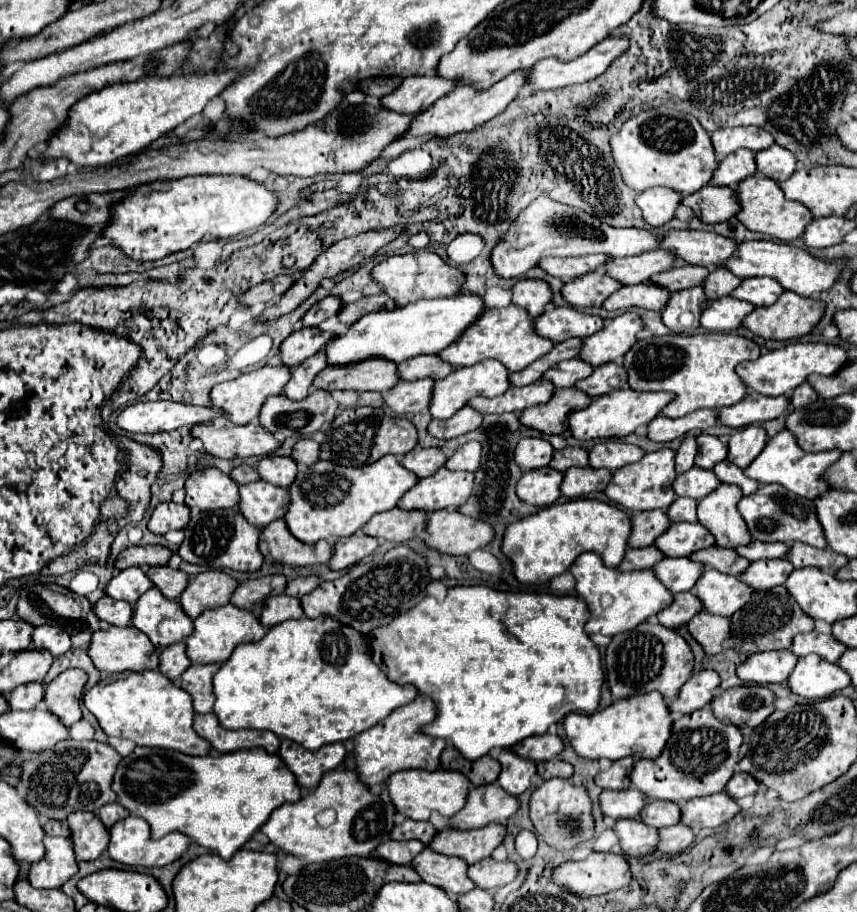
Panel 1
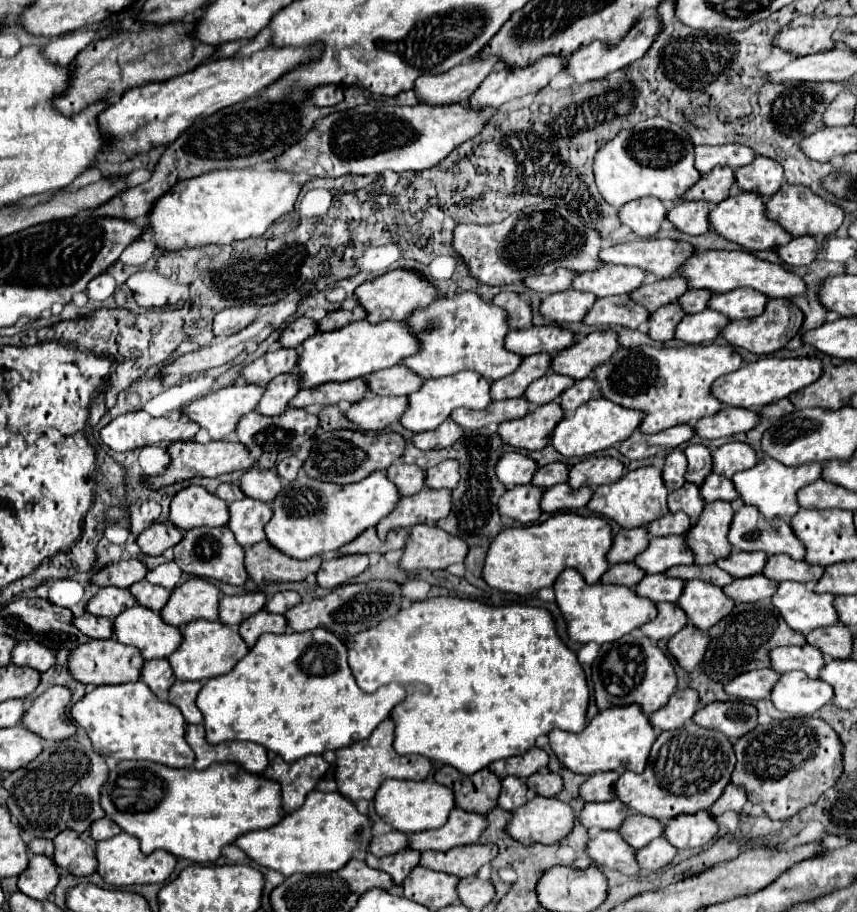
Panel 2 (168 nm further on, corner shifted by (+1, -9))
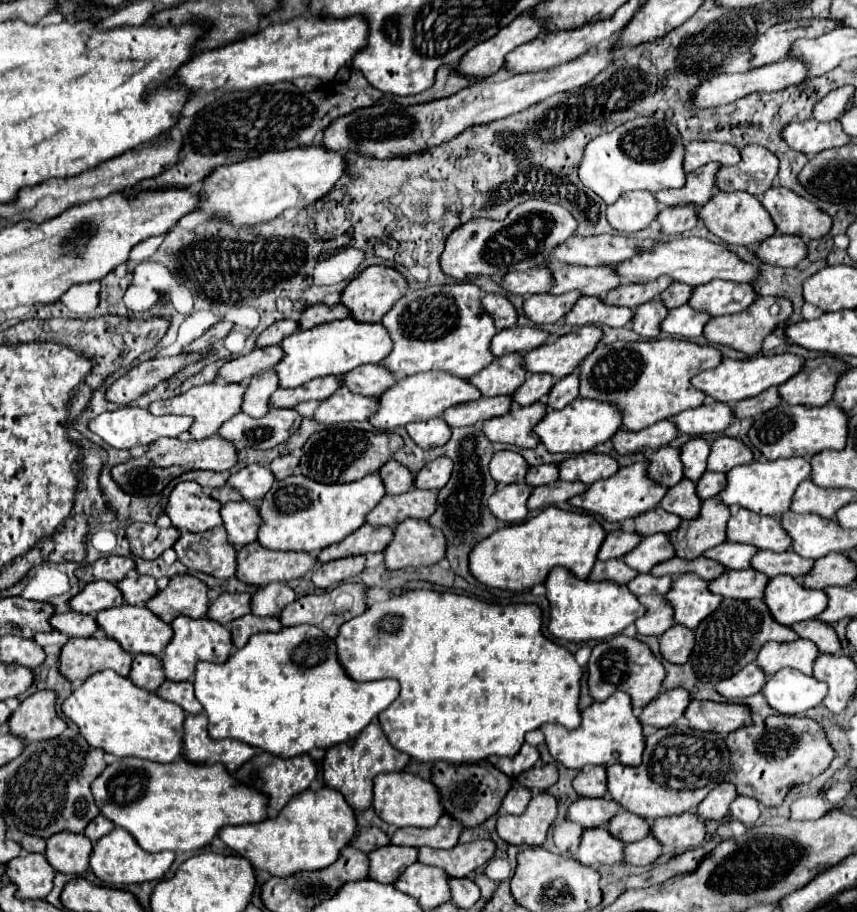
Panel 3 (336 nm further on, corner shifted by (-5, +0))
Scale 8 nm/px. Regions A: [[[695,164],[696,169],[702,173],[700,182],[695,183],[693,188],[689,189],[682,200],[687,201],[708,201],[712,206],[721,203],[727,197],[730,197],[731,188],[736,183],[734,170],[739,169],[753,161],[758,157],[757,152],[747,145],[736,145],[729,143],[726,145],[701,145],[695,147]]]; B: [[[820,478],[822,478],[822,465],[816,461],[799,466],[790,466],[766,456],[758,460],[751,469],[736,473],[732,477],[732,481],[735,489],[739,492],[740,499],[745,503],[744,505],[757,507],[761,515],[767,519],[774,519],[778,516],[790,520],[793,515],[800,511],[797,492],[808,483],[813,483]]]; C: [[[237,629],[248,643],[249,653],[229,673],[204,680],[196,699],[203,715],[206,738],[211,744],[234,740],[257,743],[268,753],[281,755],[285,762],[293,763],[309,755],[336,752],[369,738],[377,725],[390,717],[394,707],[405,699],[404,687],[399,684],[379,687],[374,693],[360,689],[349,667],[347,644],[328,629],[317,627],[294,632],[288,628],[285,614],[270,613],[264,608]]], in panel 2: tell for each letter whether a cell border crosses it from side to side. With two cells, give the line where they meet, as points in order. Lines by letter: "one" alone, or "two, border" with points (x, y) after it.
A: two, border (734, 169), (726, 164), (717, 165), (702, 174)
B: one
C: two, border (289, 630), (281, 633), (264, 633), (251, 648)

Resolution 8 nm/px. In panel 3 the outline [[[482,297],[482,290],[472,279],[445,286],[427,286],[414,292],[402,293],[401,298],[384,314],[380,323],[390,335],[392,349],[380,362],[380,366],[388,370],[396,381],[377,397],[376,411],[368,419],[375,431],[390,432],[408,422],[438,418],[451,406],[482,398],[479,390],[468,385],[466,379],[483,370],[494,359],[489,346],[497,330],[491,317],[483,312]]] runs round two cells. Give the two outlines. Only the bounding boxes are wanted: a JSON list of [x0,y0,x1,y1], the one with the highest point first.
[[380,279,497,379],[368,371,482,432]]

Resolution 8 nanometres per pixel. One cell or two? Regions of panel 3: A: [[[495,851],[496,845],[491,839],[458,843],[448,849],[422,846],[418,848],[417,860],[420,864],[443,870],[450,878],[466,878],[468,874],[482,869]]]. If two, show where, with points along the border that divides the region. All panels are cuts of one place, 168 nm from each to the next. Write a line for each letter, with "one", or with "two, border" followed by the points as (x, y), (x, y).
A: one

